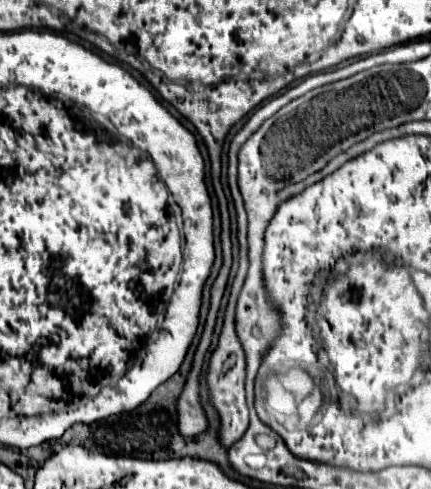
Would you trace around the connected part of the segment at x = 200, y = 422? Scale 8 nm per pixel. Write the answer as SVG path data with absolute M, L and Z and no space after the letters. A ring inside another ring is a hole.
M186 386L176 398L176 426L182 436L192 436L206 428L206 418L196 402L196 386Z

